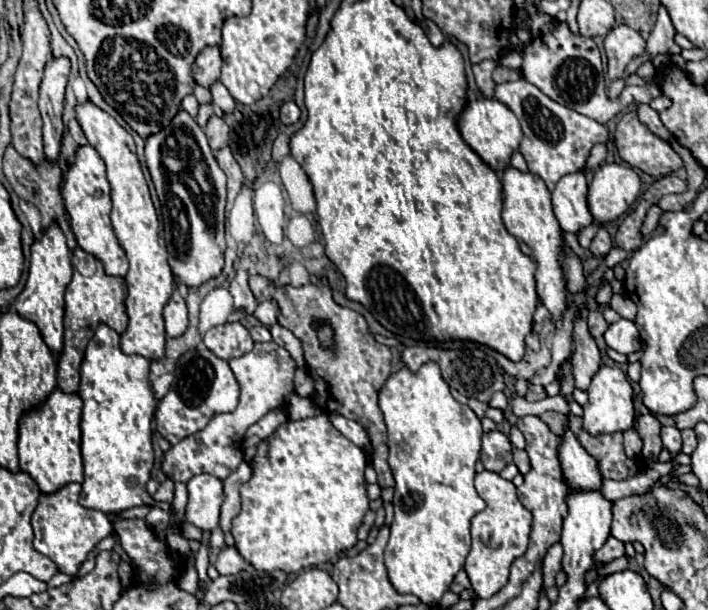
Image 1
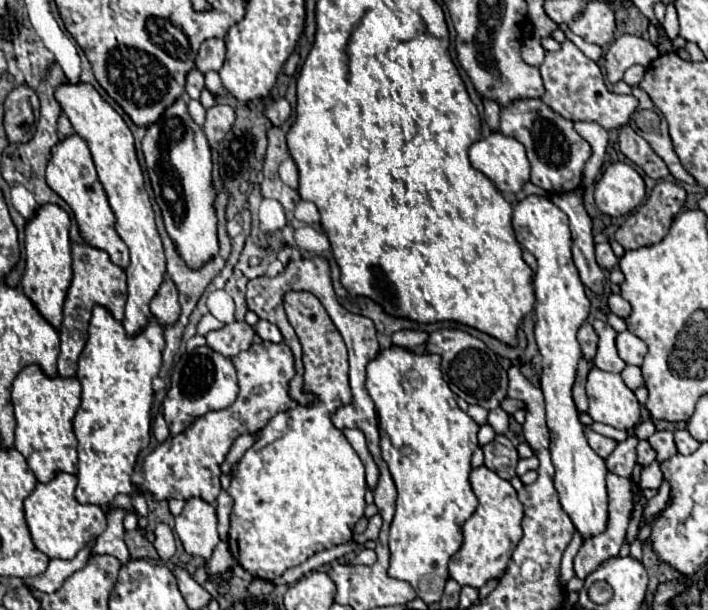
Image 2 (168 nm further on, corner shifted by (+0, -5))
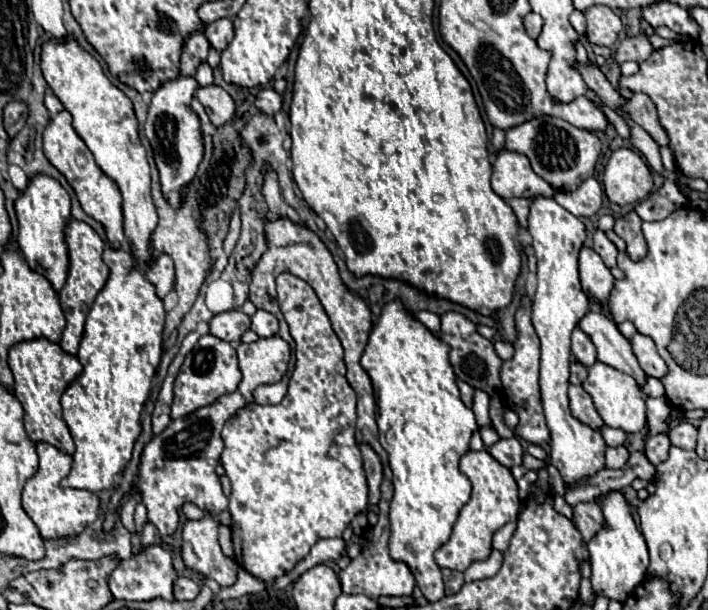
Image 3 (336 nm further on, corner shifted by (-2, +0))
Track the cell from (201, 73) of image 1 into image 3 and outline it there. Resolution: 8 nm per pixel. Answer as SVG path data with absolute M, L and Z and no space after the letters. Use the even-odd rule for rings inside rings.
M218 19L204 29L204 35L206 35L210 47L214 47L218 53L222 53L234 37L232 21L230 19Z

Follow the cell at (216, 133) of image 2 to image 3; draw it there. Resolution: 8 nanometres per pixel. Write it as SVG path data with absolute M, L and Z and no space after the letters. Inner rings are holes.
M210 85L204 89L198 89L198 99L206 107L206 113L212 125L220 127L234 117L234 101L222 87Z

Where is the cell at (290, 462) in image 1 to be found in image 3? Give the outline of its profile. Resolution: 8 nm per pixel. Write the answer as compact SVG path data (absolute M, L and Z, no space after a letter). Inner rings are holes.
M282 273L276 277L276 289L280 309L290 325L290 335L296 341L296 369L282 403L264 407L252 403L224 425L224 451L220 459L232 483L228 509L234 521L234 541L238 545L242 543L242 553L236 553L236 561L266 583L272 583L276 577L290 571L320 539L342 537L350 521L368 507L362 455L354 439L356 393L346 379L342 343L334 333L320 299L306 281Z

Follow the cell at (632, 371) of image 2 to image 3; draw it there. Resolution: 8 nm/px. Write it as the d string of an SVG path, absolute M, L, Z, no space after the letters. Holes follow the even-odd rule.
M646 377L644 385L642 385L642 393L648 395L648 397L662 397L664 395L664 387L658 379L654 377Z

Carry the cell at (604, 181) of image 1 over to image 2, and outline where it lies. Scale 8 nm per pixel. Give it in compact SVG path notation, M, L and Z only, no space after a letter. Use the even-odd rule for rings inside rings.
M624 162L610 164L596 184L594 200L600 212L608 216L624 216L632 212L646 196L642 176Z

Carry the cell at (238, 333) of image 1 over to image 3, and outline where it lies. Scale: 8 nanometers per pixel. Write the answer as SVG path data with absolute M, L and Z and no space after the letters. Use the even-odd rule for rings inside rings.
M240 309L218 313L210 321L210 333L222 341L236 343L250 329L250 317Z

